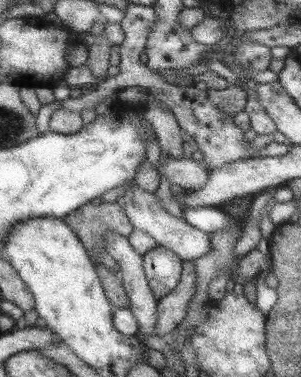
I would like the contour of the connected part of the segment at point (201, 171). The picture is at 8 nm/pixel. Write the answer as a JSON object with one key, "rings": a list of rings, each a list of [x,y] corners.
{"rings":[[[170,157],[164,165],[157,164],[156,170],[166,177],[170,185],[179,186],[186,192],[202,189],[208,181],[210,171],[198,164],[198,161],[182,157]]]}

